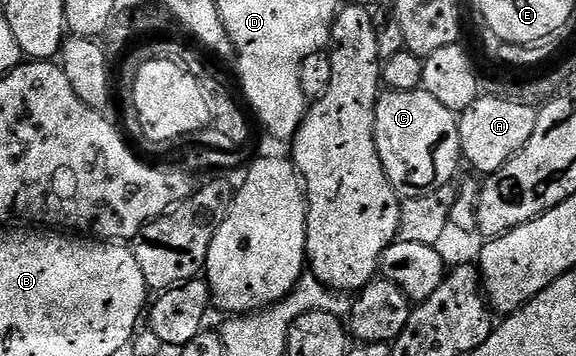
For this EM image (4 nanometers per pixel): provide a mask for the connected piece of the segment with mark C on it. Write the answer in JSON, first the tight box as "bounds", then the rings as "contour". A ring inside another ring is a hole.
{"bounds":[374,87,462,198],"contour":[[[423,87],[414,91],[384,91],[376,100],[374,115],[374,139],[378,147],[378,159],[382,159],[382,167],[390,179],[390,183],[401,198],[421,197],[433,193],[443,185],[452,185],[452,176],[456,168],[462,165],[460,152],[460,123],[457,114],[442,107],[434,95],[430,95]]]}

